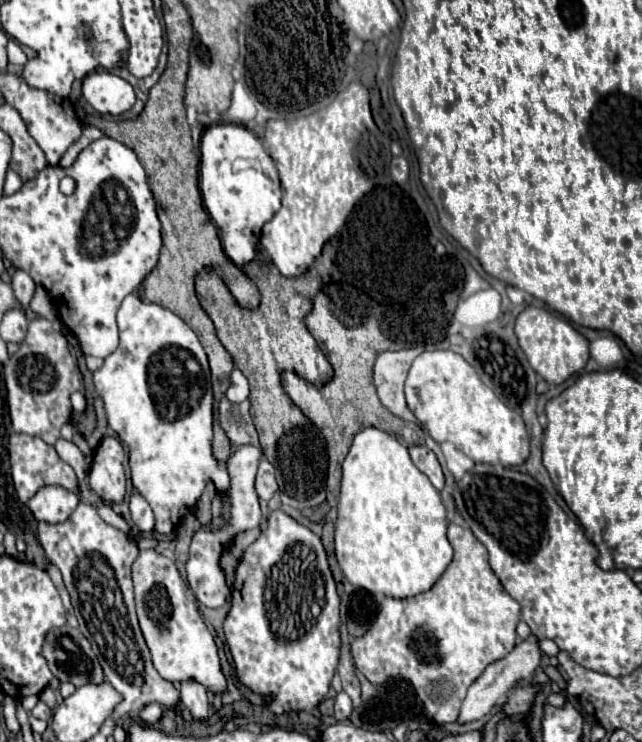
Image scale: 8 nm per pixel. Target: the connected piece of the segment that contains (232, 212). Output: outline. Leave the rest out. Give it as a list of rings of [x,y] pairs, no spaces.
[[[217,123],[205,129],[201,139],[199,189],[203,204],[219,229],[225,255],[235,265],[245,265],[255,255],[261,227],[281,207],[279,175],[259,137],[243,125]]]

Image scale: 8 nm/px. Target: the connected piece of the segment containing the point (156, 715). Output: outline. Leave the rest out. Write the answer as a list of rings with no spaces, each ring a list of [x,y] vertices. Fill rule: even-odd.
[[[151,703],[151,705],[147,705],[147,707],[139,713],[139,717],[141,717],[143,723],[153,725],[153,723],[157,723],[157,721],[161,719],[161,707],[159,707],[157,703]]]

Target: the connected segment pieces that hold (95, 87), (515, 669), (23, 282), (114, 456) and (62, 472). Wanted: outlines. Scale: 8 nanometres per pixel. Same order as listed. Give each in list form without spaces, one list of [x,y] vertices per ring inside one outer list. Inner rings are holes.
[[[103,71],[89,73],[83,79],[83,97],[99,113],[121,115],[129,111],[135,103],[133,87],[119,75]]]
[[[531,635],[531,637],[527,637],[525,641],[519,641],[519,643],[515,645],[515,649],[513,649],[507,657],[491,663],[491,665],[479,675],[479,679],[469,687],[467,697],[465,697],[463,705],[461,705],[459,723],[469,723],[469,721],[475,721],[475,719],[481,719],[483,715],[487,715],[501,697],[509,695],[511,689],[515,689],[515,683],[519,683],[521,679],[531,679],[533,671],[539,667],[539,661],[541,661],[541,651],[539,651],[539,647],[537,647],[537,637]]]
[[[19,269],[19,271],[13,275],[13,291],[15,291],[15,297],[17,297],[17,301],[21,303],[23,309],[29,307],[33,295],[35,295],[35,287],[37,287],[35,281],[33,281],[25,271]]]
[[[103,437],[89,469],[89,485],[105,503],[121,503],[125,497],[123,447],[115,437]]]
[[[11,433],[9,461],[11,461],[13,485],[15,485],[15,491],[17,491],[17,497],[19,497],[21,503],[27,503],[39,491],[39,487],[45,487],[45,485],[59,485],[59,487],[63,487],[63,489],[67,489],[71,493],[81,495],[81,481],[77,479],[71,465],[67,465],[57,455],[53,445],[43,443],[43,439],[39,439],[39,437],[23,435],[23,433]]]

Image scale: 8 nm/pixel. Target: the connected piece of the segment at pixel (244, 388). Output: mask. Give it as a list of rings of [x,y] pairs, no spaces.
[[[233,369],[231,377],[229,377],[229,387],[225,391],[225,397],[231,403],[241,403],[249,397],[249,383],[247,383],[245,375],[239,369]]]

